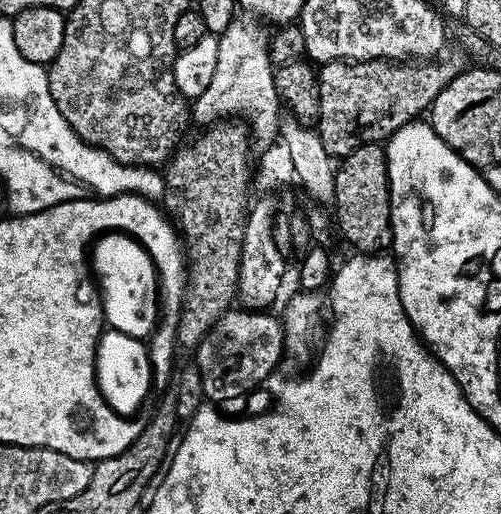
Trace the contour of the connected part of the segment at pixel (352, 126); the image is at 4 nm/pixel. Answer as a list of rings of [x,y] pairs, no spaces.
[[[458,48],[442,50],[436,60],[386,61],[380,58],[366,59],[363,62],[337,61],[323,65],[318,70],[320,112],[316,129],[324,148],[331,156],[345,156],[360,148],[360,144],[385,143],[397,130],[404,128],[404,124],[421,119],[429,111],[436,96],[440,96],[444,87],[467,66],[467,55]]]

